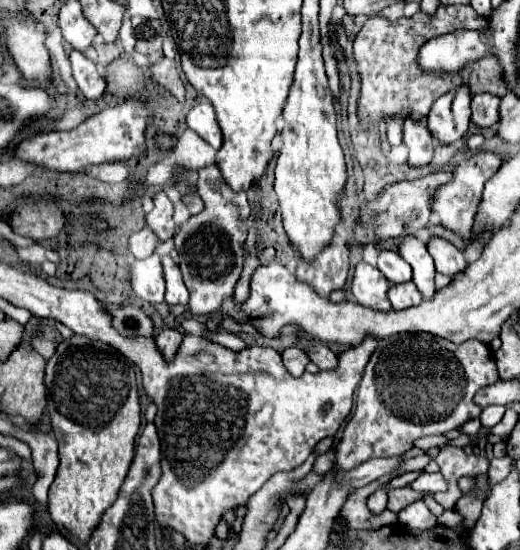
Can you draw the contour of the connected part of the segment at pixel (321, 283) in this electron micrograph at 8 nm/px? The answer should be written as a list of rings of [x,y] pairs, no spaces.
[[[339,235],[333,237],[329,247],[325,247],[313,263],[301,261],[297,267],[297,279],[311,285],[317,295],[329,297],[331,291],[341,289],[349,273],[349,247]]]

